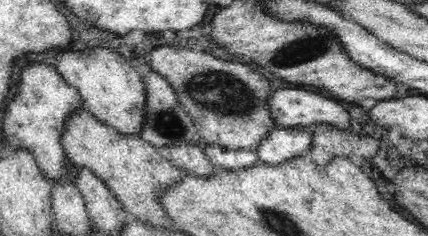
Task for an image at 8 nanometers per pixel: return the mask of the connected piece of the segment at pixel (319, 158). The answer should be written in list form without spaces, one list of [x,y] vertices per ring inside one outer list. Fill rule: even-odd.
[[[319,123],[307,129],[312,133],[308,156],[318,165],[328,165],[335,157],[349,158],[353,154],[371,160],[379,151],[379,142],[375,138],[352,134],[335,125]]]

